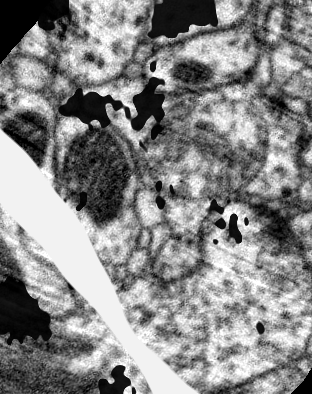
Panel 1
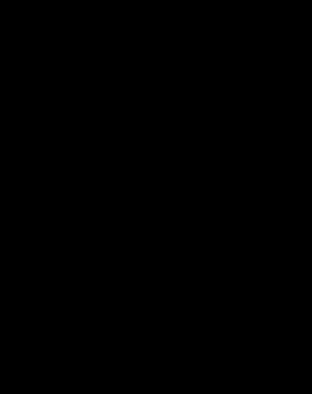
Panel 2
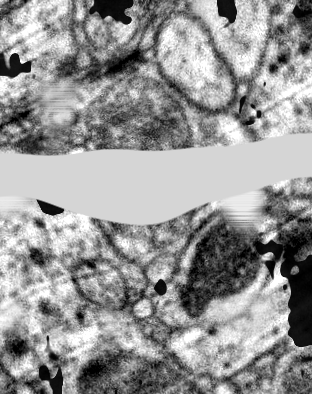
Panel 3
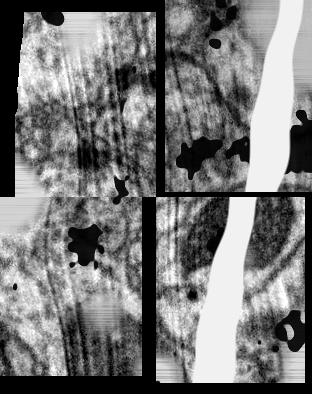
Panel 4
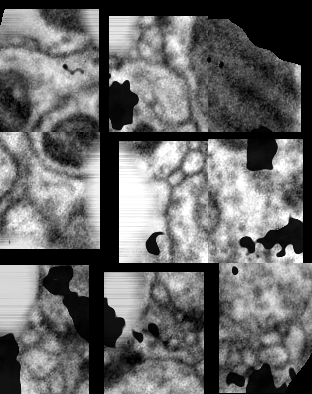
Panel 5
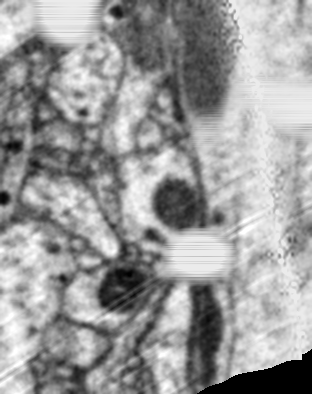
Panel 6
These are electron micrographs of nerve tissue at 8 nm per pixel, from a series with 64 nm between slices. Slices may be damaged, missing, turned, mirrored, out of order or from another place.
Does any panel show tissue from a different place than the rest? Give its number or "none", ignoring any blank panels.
6

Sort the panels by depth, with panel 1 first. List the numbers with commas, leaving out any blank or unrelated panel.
1, 4, 3, 5

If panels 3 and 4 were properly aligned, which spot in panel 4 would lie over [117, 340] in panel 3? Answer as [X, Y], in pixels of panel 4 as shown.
[105, 287]

